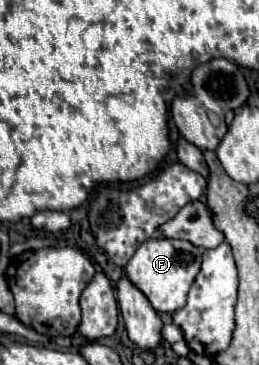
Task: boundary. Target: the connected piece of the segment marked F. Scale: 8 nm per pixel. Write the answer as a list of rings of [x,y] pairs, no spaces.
[[[148,238],[126,264],[126,276],[146,294],[156,312],[176,312],[186,306],[188,290],[200,270],[202,250],[186,240],[174,238]]]

